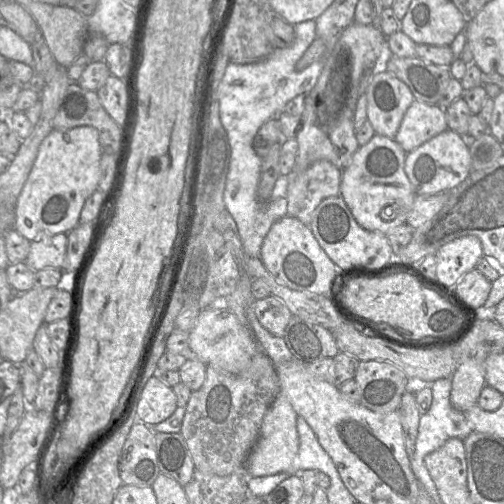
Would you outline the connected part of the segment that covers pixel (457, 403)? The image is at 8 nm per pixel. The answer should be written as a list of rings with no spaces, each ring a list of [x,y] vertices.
[[[470,358],[457,365],[451,376],[450,403],[464,413],[476,405],[482,388],[487,385],[484,374],[484,360]]]

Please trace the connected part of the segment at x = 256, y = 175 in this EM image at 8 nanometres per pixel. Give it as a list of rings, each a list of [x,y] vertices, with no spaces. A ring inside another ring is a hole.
[[[315,20],[304,21],[293,25],[293,29],[294,41],[290,47],[274,48],[266,59],[257,63],[236,64],[230,62],[218,86],[220,119],[227,132],[231,146],[231,158],[224,191],[224,203],[226,209],[230,212],[237,224],[244,251],[251,257],[260,257],[264,238],[268,234],[270,228],[276,221],[287,216],[286,197],[274,198],[267,203],[261,203],[258,199],[257,189],[260,180],[262,158],[253,148],[254,137],[265,122],[278,117],[290,100],[297,95],[303,93],[308,94],[308,92],[311,91],[317,83],[327,60],[327,57],[323,56],[320,60],[313,62],[304,70],[297,71],[295,68],[296,62],[302,57],[304,52],[316,38],[316,23]]]

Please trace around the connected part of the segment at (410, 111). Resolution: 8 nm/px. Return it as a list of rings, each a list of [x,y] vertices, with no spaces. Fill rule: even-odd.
[[[414,100],[407,109],[394,140],[409,153],[447,129],[444,109]]]

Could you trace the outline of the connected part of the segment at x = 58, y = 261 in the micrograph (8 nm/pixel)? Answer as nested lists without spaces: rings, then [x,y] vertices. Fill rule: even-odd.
[[[58,233],[33,240],[25,263],[37,271],[47,267],[63,268],[66,259],[67,233]]]

